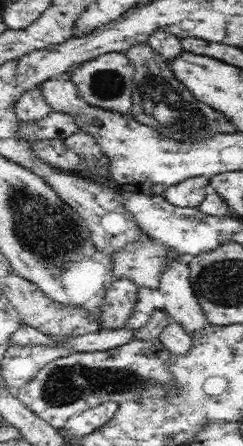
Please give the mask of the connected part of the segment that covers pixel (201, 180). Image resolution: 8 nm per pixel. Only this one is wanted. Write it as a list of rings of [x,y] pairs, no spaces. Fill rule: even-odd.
[[[206,175],[190,176],[170,186],[164,196],[175,206],[196,207],[205,200],[207,185],[210,185],[210,179]]]

